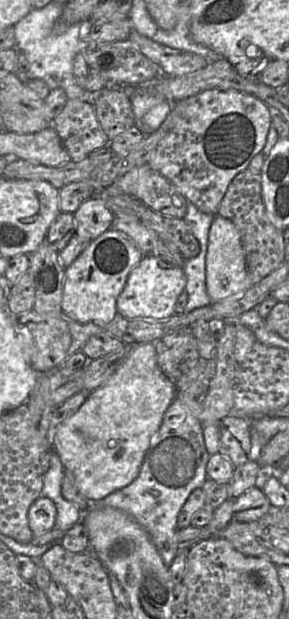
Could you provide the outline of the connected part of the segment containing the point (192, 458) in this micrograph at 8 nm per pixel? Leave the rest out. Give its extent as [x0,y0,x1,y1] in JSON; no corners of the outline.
[89,399,210,568]

